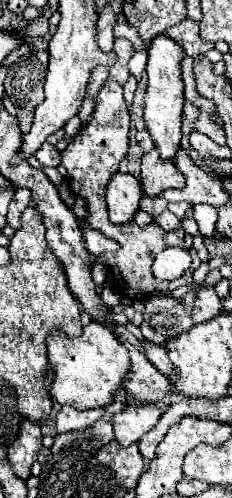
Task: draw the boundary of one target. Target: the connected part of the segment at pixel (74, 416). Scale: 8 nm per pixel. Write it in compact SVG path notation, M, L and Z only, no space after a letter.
M63 405L61 411L57 413L57 419L55 419L57 433L83 431L83 429L91 427L103 413L105 413L103 407L95 407L95 409L89 409L89 411L75 411L73 407Z

